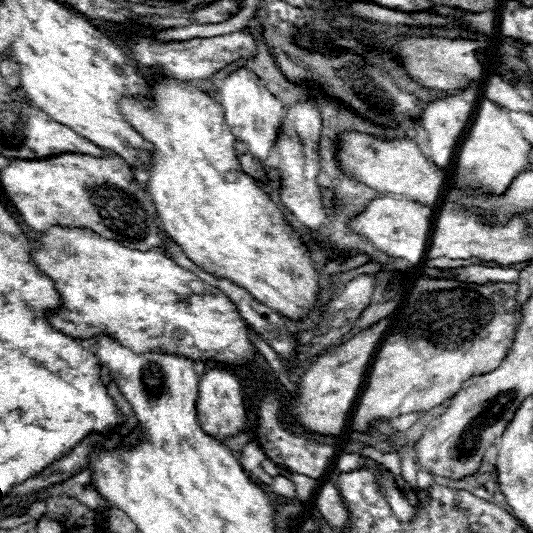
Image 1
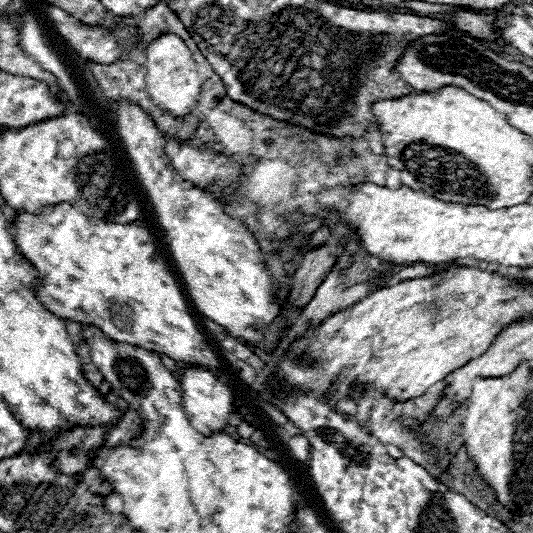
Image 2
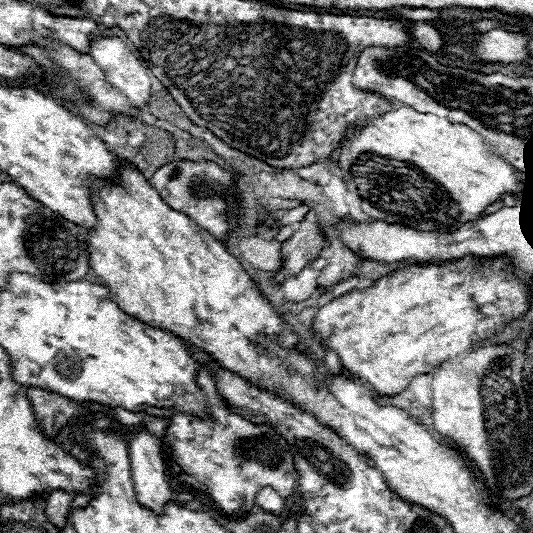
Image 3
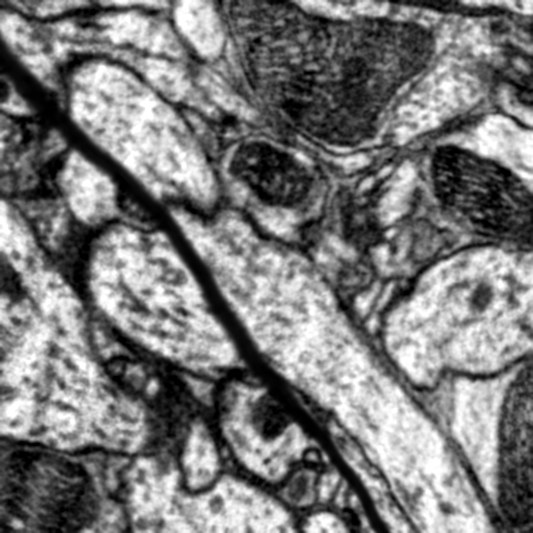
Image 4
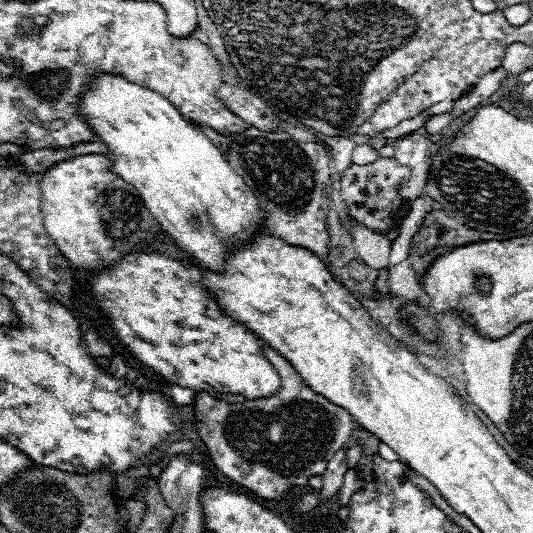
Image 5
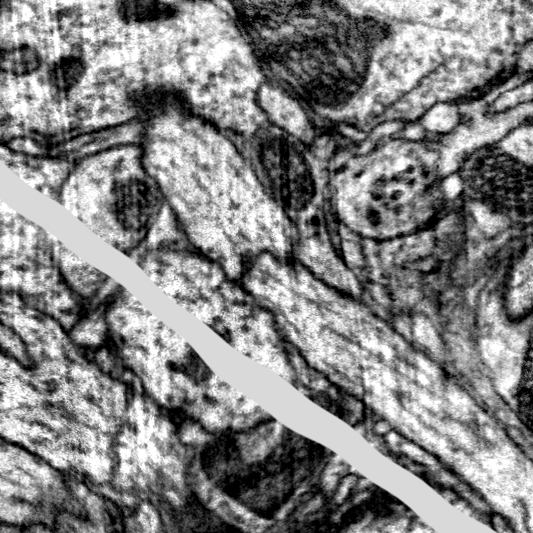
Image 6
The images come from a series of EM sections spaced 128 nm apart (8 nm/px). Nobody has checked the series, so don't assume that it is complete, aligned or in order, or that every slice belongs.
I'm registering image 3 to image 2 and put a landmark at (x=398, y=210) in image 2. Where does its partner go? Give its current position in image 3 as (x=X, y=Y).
(x=347, y=224)

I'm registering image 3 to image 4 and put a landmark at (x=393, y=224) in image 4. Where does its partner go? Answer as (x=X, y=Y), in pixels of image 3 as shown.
(x=335, y=243)

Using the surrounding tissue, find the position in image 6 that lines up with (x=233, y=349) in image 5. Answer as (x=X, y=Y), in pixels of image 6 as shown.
(x=239, y=337)

